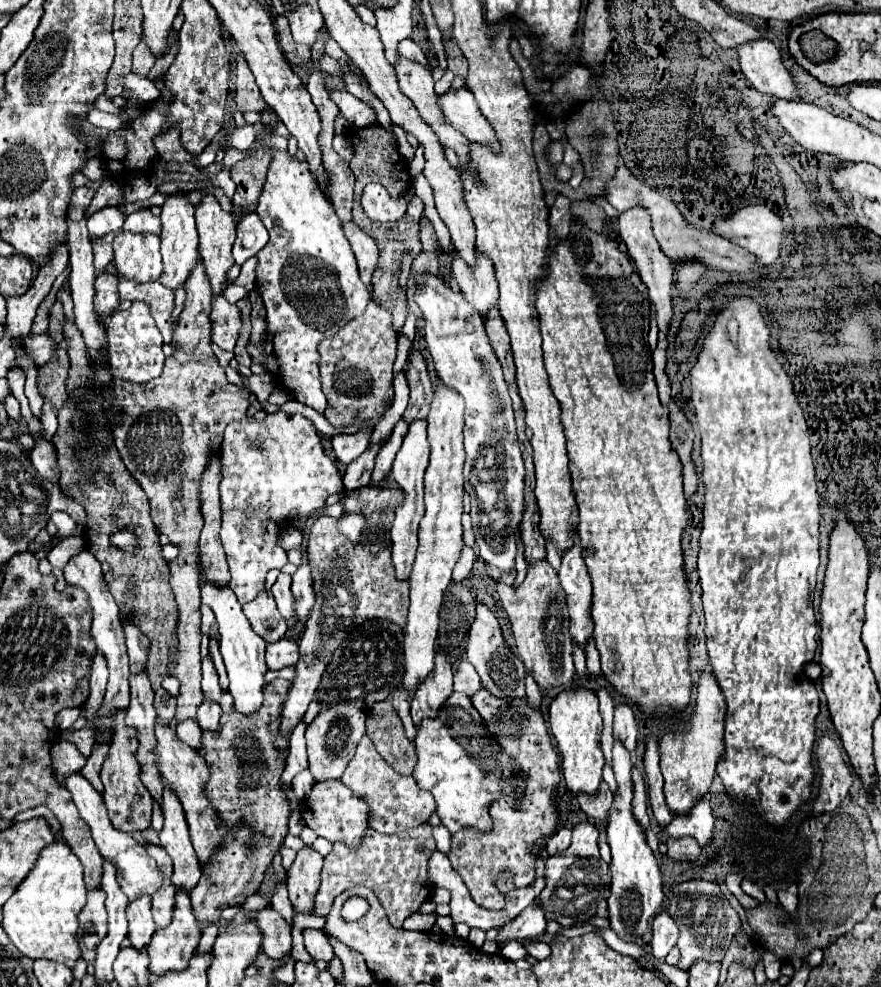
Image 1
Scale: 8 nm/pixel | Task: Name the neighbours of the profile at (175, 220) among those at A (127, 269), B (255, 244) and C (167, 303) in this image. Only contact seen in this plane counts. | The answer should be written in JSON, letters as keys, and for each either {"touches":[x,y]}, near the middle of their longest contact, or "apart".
{"A":{"touches":[162,257]},"B":"apart","C":{"touches":[165,286]}}

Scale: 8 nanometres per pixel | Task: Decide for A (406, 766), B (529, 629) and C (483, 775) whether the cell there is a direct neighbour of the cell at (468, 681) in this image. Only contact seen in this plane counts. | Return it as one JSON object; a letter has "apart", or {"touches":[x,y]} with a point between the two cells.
{"A":"apart","B":"apart","C":{"touches":[462,692]}}

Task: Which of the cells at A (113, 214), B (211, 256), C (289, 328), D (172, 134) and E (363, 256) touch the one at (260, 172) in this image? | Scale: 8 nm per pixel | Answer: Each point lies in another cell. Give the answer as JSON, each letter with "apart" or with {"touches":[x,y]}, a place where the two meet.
{"A":"apart","B":{"touches":[235,216]},"C":{"touches":[259,195]},"D":"apart","E":"apart"}

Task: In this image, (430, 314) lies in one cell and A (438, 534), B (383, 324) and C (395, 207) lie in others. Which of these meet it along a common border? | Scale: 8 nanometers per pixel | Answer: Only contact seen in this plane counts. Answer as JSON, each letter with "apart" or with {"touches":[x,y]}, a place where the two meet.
{"A":{"touches":[454,390]},"B":"apart","C":"apart"}

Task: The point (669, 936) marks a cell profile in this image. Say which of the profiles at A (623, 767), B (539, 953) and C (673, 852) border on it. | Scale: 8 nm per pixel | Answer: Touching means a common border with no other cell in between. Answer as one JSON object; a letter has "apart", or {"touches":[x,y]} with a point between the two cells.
{"A":{"touches":[654,917]},"B":"apart","C":"apart"}

